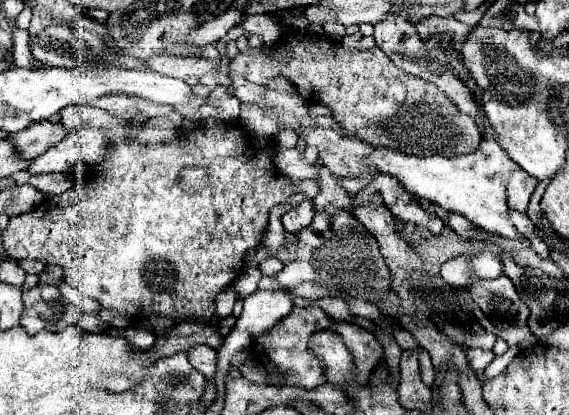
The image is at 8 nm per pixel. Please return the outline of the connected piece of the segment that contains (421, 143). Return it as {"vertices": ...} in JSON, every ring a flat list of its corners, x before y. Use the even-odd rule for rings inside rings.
{"vertices":[[291,31,267,47,247,49,243,57,247,57,243,61,249,61,249,65,259,63,263,71,287,77,301,95,303,91,311,95,313,103,319,101,331,107,343,131,365,143,389,145,417,157,431,157,435,153,459,157,475,151,483,139,475,119,463,115,437,85,407,75,377,47,357,51,325,35]]}

